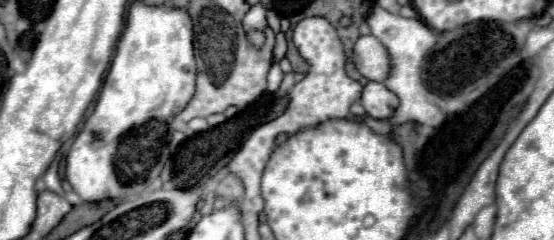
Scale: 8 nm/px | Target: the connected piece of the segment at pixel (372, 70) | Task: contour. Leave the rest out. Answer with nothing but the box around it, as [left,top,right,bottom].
[352,36,390,82]

